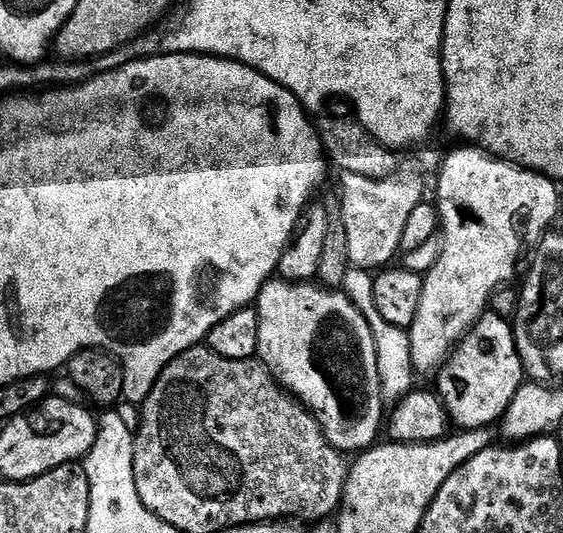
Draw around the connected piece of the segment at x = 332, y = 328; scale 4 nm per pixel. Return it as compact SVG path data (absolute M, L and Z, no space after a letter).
M271 278L257 298L256 311L260 326L257 359L270 369L277 383L289 389L314 413L327 440L339 452L358 454L371 447L379 439L377 436L382 420L378 417L378 411L384 406L384 400L382 396L373 397L368 387L375 365L374 355L367 351L367 345L362 342L368 337L364 334L366 320L350 297L342 290L331 290L314 282Z

